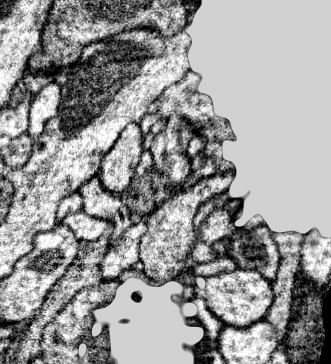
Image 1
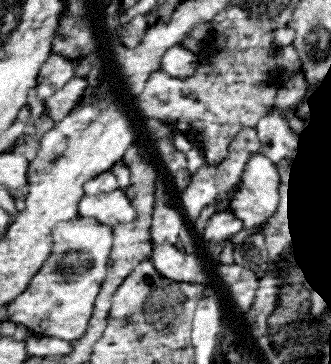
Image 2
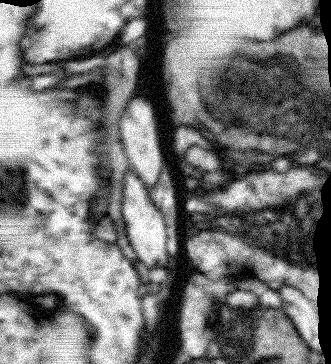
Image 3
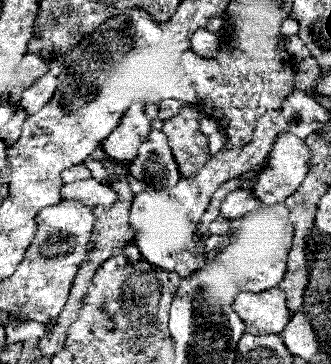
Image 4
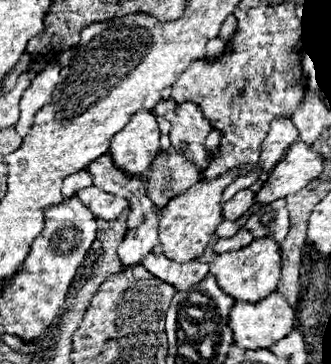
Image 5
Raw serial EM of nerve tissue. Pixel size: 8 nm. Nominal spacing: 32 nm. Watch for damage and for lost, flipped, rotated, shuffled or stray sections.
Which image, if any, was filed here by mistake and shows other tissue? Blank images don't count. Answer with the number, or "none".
3

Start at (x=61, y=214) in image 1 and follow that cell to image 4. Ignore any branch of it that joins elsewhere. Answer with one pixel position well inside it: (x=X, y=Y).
(x=78, y=172)

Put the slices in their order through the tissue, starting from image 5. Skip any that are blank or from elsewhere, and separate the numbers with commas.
5, 1, 4, 2

